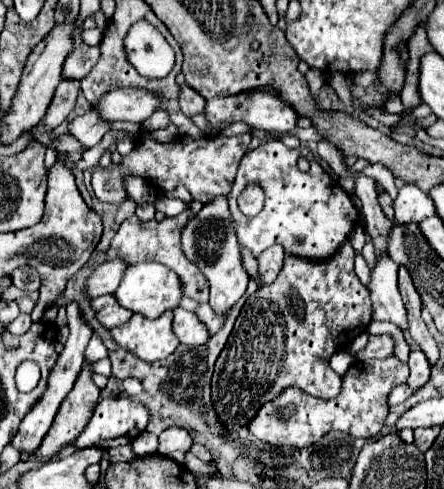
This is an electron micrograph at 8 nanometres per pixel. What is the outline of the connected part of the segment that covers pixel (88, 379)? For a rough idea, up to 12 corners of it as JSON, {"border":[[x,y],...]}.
{"border":[[84,364],[36,452],[48,460],[86,428],[100,388]]}

